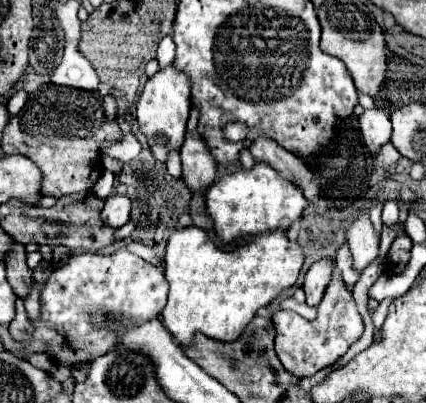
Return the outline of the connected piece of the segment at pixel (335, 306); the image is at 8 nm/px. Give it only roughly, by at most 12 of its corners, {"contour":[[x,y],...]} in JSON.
{"contour":[[339,272],[317,318],[273,314],[275,352],[299,378],[331,366],[363,336]]}

